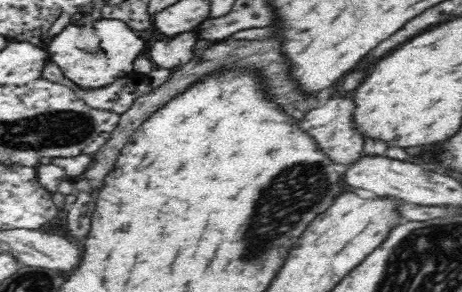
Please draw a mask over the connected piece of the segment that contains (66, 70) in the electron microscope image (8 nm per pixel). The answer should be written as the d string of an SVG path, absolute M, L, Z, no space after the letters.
M97 16L93 23L87 24L87 27L93 29L95 35L101 39L99 45L95 45L91 49L79 47L79 31L83 27L79 27L75 23L65 27L58 37L51 39L51 43L47 47L51 59L59 65L65 79L72 81L82 91L93 91L93 89L107 87L107 85L115 83L115 80L133 72L135 61L145 49L145 43L137 37L137 33L134 33L124 21L117 18Z

